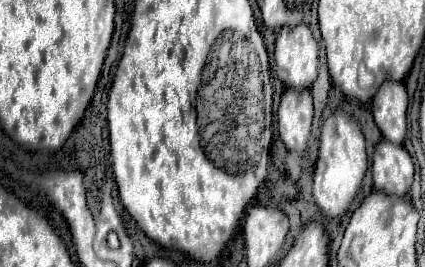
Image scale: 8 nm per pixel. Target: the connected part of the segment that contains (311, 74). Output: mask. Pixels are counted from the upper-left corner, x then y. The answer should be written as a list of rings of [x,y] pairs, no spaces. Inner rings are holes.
[[[305,23],[297,27],[281,27],[275,41],[277,77],[285,87],[309,89],[317,79],[319,43]]]

